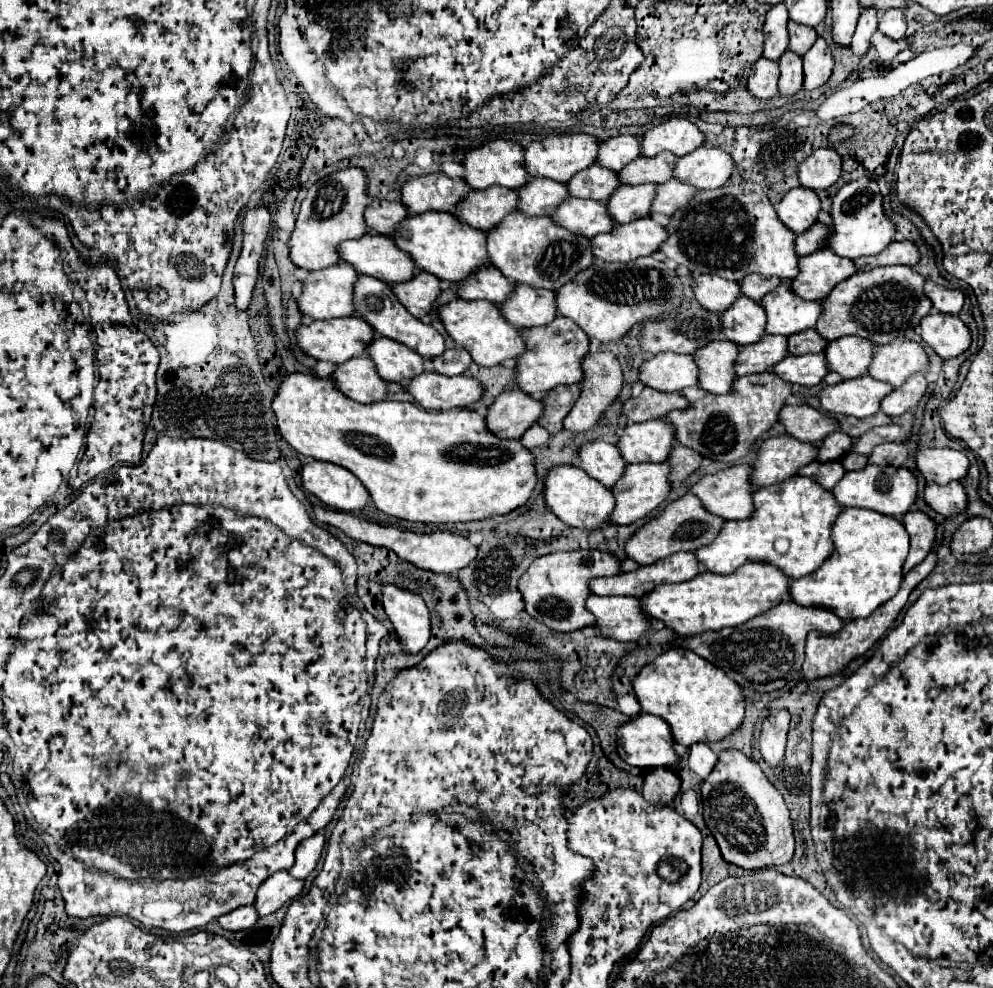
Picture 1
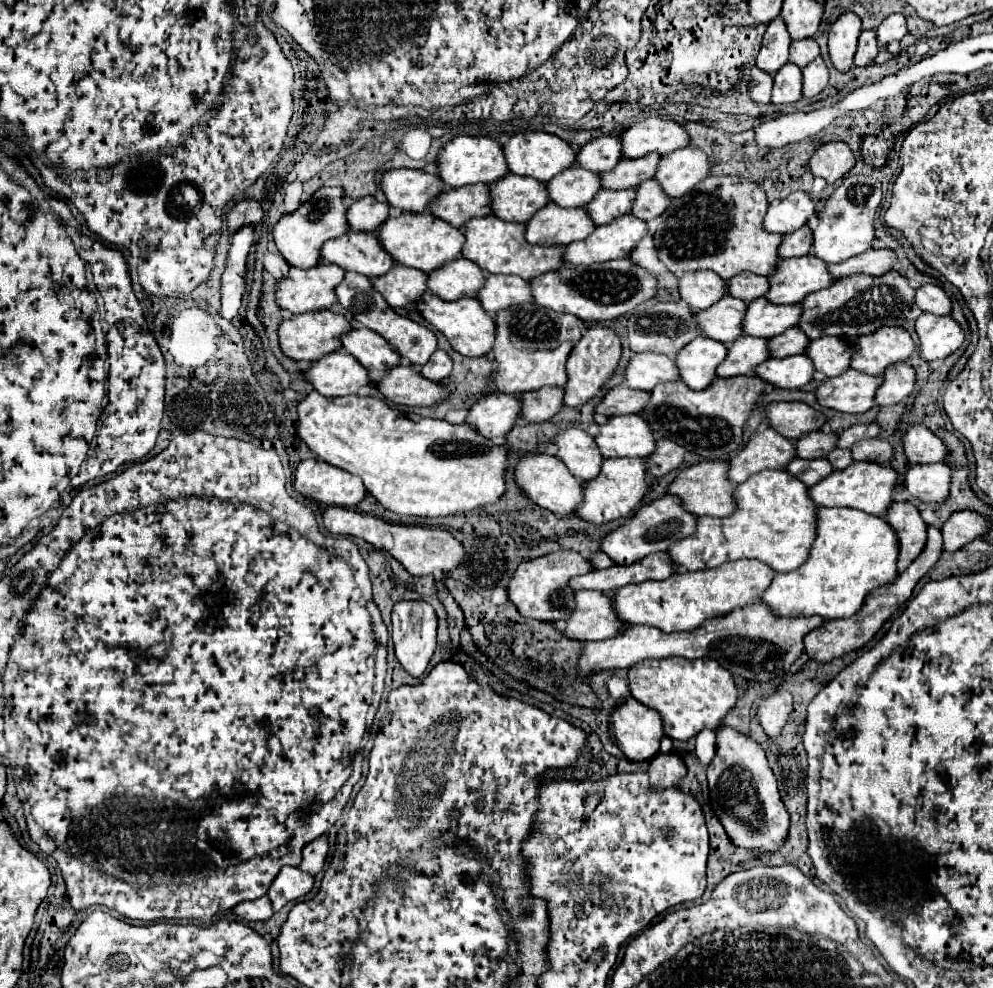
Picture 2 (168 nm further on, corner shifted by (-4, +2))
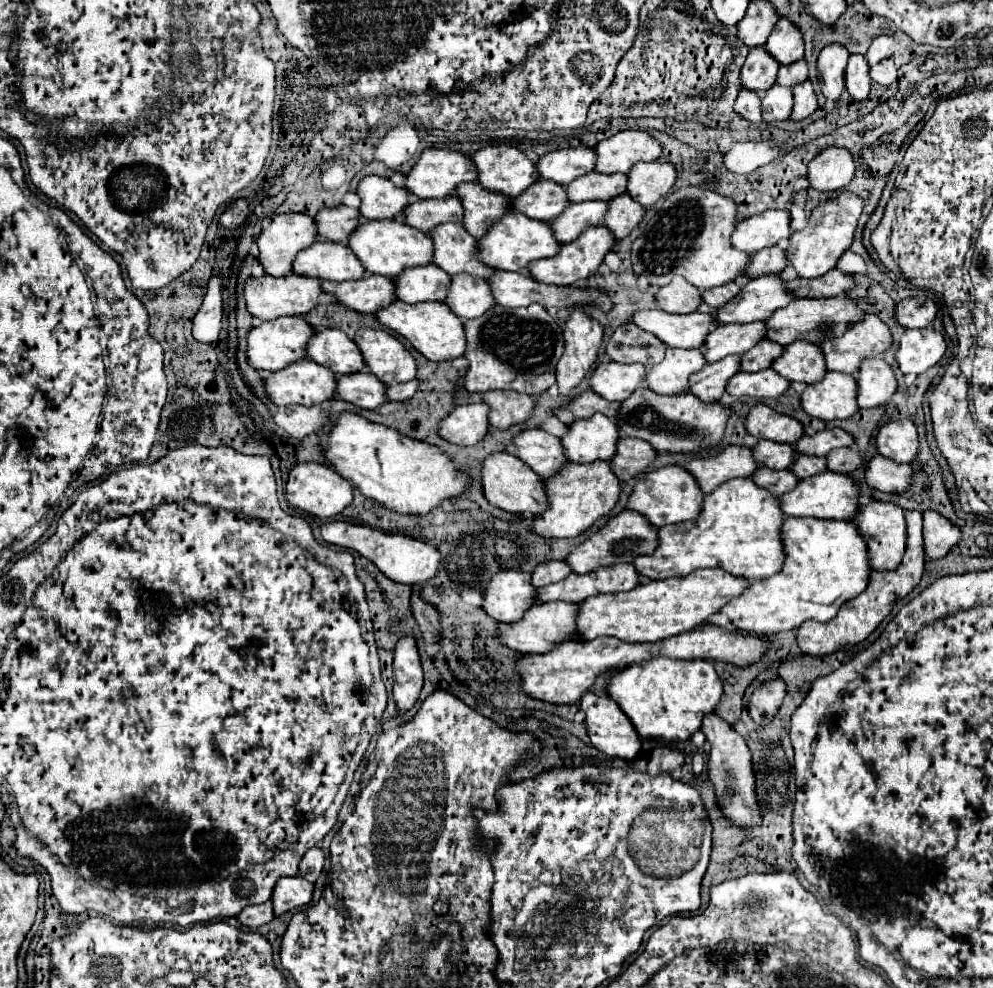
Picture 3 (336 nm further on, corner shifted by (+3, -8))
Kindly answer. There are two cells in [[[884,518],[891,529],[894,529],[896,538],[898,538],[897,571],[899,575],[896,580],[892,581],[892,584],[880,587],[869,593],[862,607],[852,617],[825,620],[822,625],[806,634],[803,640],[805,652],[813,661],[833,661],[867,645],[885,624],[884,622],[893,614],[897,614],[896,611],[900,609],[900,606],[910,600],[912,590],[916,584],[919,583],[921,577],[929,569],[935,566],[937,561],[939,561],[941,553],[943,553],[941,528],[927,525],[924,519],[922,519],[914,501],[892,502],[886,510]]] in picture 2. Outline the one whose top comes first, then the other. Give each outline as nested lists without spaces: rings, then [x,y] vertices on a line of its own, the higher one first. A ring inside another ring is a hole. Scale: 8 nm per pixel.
[[[914,501],[892,502],[884,518],[896,532],[899,546],[897,571],[898,574],[903,573],[912,561],[923,553],[927,539],[927,524]]]
[[[927,525],[927,539],[923,553],[920,553],[919,557],[916,557],[915,561],[912,561],[912,564],[903,573],[899,573],[897,579],[892,581],[892,584],[880,587],[869,593],[862,607],[852,617],[825,620],[822,625],[806,634],[803,643],[807,656],[813,661],[828,662],[836,658],[842,658],[847,653],[857,651],[867,645],[885,624],[884,622],[893,614],[897,614],[896,611],[900,609],[900,606],[910,600],[912,590],[919,583],[921,577],[939,561],[941,553],[943,553],[941,528]]]

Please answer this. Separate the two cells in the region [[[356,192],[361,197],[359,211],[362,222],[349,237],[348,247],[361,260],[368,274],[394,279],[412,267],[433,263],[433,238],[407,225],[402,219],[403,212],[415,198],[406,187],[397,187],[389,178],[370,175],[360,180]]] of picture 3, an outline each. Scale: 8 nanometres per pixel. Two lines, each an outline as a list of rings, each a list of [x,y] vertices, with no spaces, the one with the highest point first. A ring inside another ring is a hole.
[[[379,175],[363,177],[356,192],[361,197],[359,211],[367,220],[400,220],[415,198],[406,187],[397,187],[391,179]]]
[[[362,218],[357,230],[351,234],[348,247],[361,260],[366,272],[372,275],[384,275],[390,279],[412,267],[421,267],[433,263],[433,238],[428,233],[414,229],[403,219],[367,220]]]

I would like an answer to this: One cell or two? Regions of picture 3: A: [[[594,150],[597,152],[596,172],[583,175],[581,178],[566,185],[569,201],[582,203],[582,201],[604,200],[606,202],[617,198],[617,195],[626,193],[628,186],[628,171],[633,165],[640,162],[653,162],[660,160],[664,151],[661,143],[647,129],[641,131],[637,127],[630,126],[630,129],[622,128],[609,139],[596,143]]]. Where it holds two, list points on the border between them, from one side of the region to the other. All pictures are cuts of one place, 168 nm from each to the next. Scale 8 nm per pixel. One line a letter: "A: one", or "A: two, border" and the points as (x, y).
A: two, border (596, 172), (622, 172), (626, 174)

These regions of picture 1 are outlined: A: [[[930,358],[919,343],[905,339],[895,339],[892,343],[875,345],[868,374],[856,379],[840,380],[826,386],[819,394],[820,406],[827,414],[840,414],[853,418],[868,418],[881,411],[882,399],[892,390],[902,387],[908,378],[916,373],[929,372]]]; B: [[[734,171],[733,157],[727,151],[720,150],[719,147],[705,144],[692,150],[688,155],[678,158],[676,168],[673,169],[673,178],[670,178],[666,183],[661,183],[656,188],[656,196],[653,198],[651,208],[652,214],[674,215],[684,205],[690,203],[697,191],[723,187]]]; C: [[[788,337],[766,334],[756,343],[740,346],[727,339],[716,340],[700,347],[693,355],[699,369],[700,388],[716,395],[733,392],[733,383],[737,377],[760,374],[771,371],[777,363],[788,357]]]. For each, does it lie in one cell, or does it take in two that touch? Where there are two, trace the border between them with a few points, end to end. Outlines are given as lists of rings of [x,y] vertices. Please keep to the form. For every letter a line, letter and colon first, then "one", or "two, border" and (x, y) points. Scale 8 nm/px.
A: two, border (868, 374), (880, 381), (888, 382), (894, 388)
B: two, border (673, 178), (675, 177), (681, 182), (686, 182), (699, 189)
C: two, border (741, 346), (734, 363), (734, 371), (737, 376)

